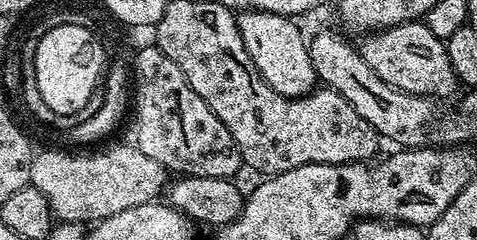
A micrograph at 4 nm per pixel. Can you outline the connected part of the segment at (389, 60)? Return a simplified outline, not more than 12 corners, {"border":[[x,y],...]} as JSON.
{"border":[[426,22],[361,46],[385,85],[442,101],[457,88],[446,42]]}

